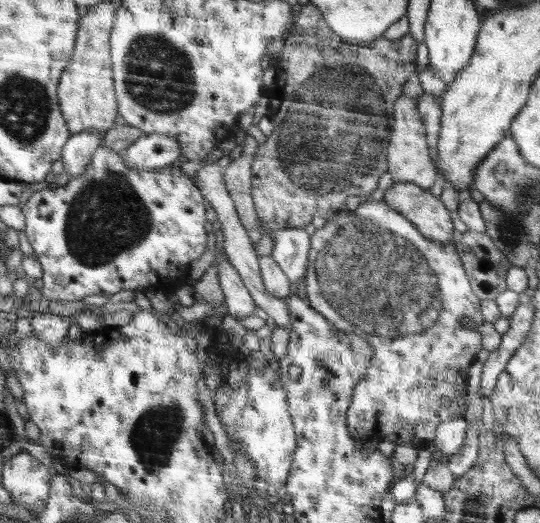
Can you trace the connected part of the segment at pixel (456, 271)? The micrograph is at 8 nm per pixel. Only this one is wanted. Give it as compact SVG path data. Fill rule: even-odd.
M368 198L356 210L340 212L340 215L328 218L321 229L316 229L314 235L311 236L310 262L308 263L307 273L304 276L305 288L311 306L320 315L326 317L328 323L337 330L337 335L359 335L361 339L366 340L366 343L374 348L374 358L372 358L370 368L367 370L364 379L354 388L351 409L348 409L347 425L351 435L355 436L356 439L369 439L371 437L377 437L382 440L389 439L396 447L412 445L418 452L421 449L426 449L428 443L434 439L440 423L460 418L460 415L462 415L460 401L464 401L467 398L469 385L468 367L476 361L476 355L482 351L480 333L477 329L465 327L461 323L462 319L468 319L474 326L480 327L486 320L482 319L483 313L480 313L482 300L472 293L470 281L460 261L460 257L458 257L455 242L438 243L435 240L428 239L407 216L396 211L395 208L391 208L384 201L379 202ZM443 397L449 399L445 405L442 405L440 401Z

